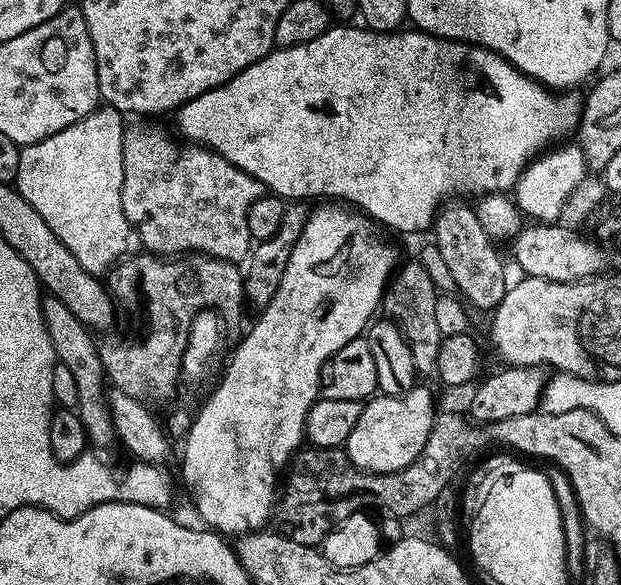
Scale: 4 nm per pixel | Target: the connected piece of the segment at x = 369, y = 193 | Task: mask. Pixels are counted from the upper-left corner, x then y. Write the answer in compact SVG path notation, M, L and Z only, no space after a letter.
M332 25L313 41L296 47L272 50L261 61L246 67L241 78L230 79L225 85L193 97L193 101L183 104L181 108L183 120L179 123L179 131L184 135L182 138L188 144L210 147L212 151L223 155L225 161L249 173L249 177L262 183L270 194L277 195L284 201L307 201L310 195L331 195L334 191L347 191L346 202L352 208L358 209L373 226L385 229L388 236L396 237L395 235L423 235L426 231L428 234L444 201L467 197L463 195L482 197L510 192L532 159L552 145L566 140L563 139L566 135L576 134L579 119L583 115L583 99L580 96L575 96L575 93L556 93L544 87L537 80L521 74L510 61L502 59L497 52L490 51L487 47L476 47L474 43L462 43L459 39L439 39L428 31L418 29L385 32L355 26Z

